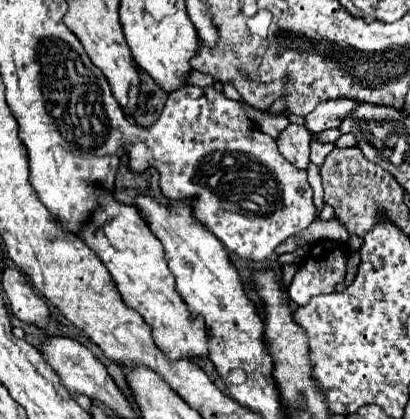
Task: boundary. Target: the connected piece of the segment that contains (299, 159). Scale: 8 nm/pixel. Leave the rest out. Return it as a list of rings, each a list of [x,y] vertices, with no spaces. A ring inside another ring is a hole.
[[[290,123],[276,139],[278,151],[296,167],[308,167],[310,159],[310,131],[306,131],[304,125],[294,125]]]

